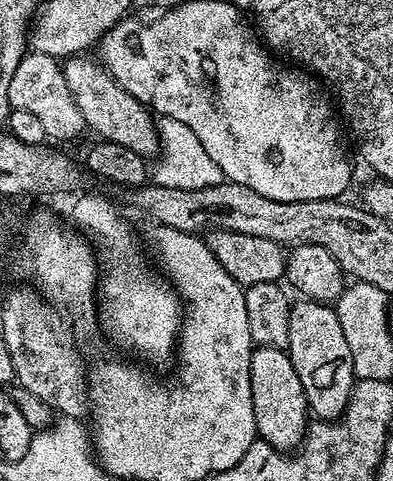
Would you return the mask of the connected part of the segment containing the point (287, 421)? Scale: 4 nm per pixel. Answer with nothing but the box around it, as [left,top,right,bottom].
[249,347,309,453]

